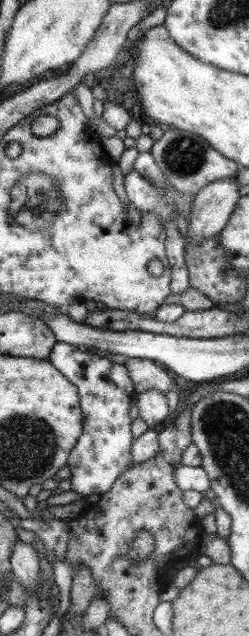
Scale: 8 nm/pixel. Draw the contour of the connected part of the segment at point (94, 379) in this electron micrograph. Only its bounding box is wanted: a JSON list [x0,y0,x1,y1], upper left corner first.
[46,342,135,498]

